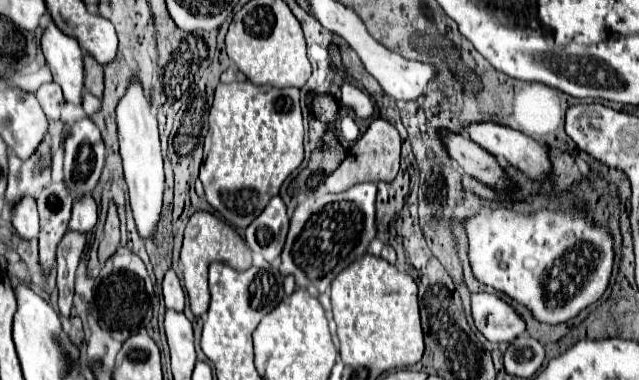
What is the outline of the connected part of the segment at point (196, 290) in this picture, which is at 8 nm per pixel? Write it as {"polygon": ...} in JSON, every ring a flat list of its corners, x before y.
{"polygon":[[195,211,185,229,185,239,183,239,183,247,181,247,181,263,183,263,185,291,189,295,191,311,197,317,205,315,209,309,207,267,211,261,223,261,225,265,229,265,237,271,245,271,251,267,251,249,247,247,247,243,241,239,241,235,231,225,227,225,225,221,221,221,219,217,215,217,209,211]]}

